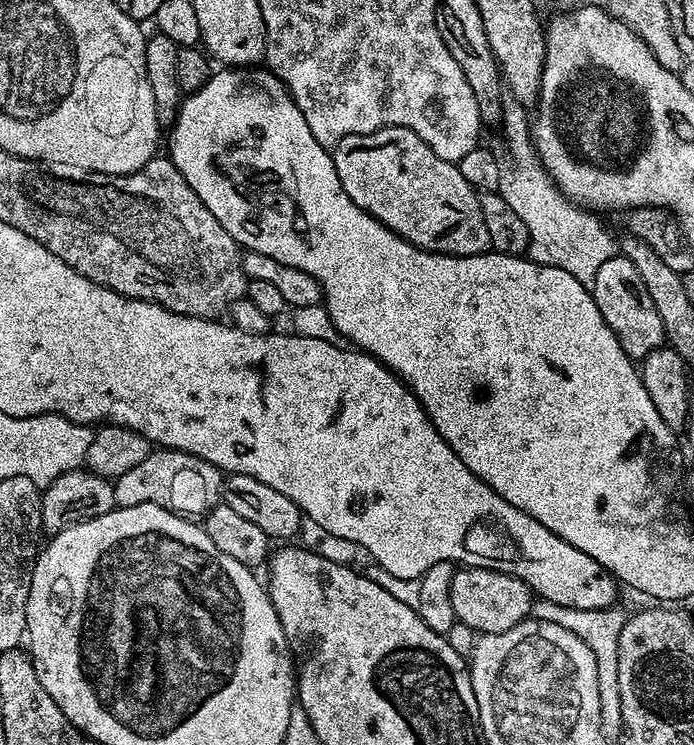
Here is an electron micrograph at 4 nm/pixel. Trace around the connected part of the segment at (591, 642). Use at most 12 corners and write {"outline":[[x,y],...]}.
{"outline":[[537,599],[533,620],[566,626],[598,666],[600,714],[620,719],[619,607],[574,610]]}

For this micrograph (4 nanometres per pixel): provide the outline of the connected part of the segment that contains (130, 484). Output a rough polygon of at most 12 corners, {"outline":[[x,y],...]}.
{"outline":[[149,451],[114,481],[117,508],[203,518],[224,482],[210,462]]}

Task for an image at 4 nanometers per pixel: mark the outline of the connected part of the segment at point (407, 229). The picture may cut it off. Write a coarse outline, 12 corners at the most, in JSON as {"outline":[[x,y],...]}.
{"outline":[[414,130],[331,149],[350,202],[427,252],[491,249],[476,189]]}

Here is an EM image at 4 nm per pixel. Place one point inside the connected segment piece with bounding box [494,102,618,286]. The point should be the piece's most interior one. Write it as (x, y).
(573, 240)

